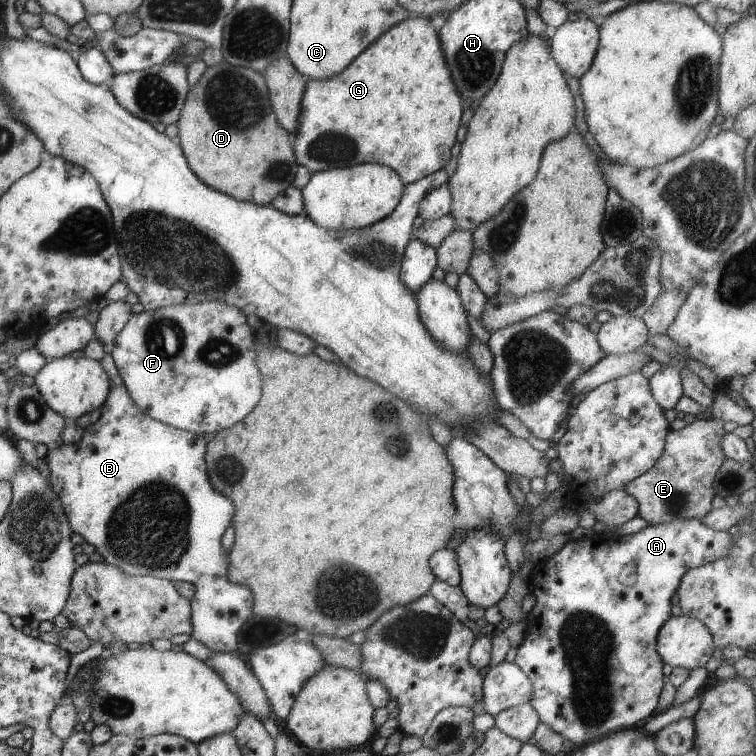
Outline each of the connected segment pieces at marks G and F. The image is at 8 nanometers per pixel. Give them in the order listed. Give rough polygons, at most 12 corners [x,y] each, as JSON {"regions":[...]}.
{"regions":[[[407,16],[308,80],[297,165],[444,168],[461,98]],[[175,304],[93,325],[133,403],[197,436],[261,394],[237,308]]]}

